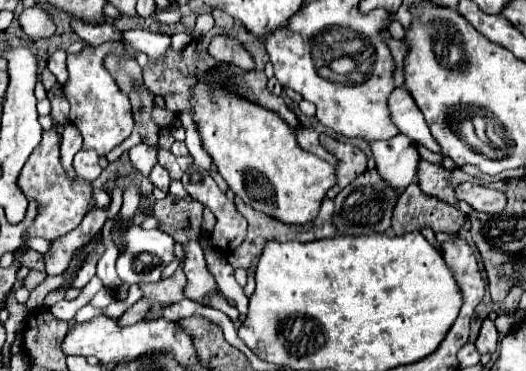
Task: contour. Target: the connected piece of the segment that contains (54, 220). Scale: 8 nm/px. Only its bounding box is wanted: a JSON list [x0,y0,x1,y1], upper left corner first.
[18,127,92,239]

